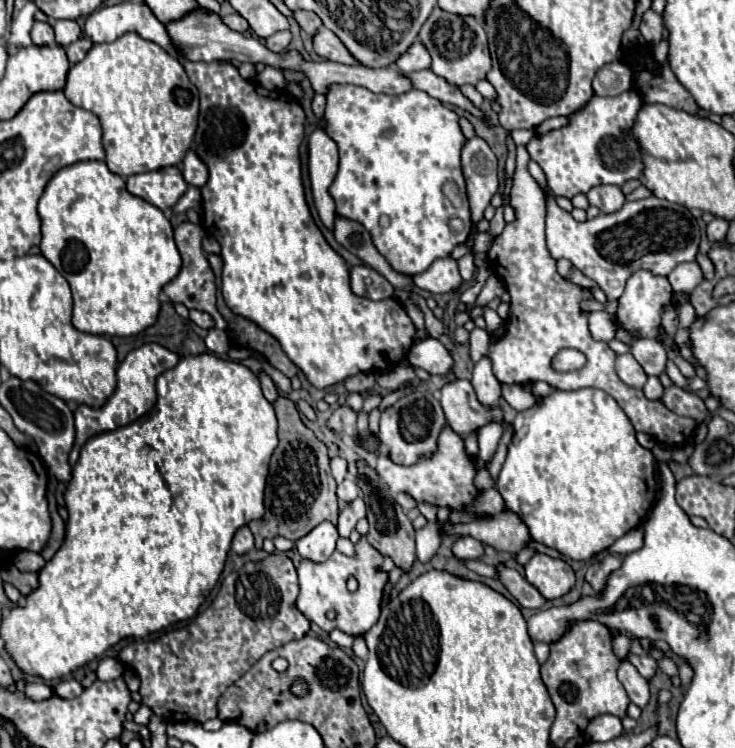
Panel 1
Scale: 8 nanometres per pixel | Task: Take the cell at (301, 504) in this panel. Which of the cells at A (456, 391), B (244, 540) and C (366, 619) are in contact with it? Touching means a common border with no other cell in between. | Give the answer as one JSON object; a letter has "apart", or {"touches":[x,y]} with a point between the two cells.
{"A":"apart","B":{"touches":[252,534]},"C":"apart"}

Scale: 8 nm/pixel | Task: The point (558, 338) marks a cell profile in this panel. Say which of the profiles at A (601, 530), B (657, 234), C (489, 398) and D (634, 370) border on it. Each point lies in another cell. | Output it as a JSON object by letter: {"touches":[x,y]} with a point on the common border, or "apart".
{"A":{"touches":[609,395]},"B":{"touches":[545,228]},"C":{"touches":[492,370]},"D":{"touches":[620,378]}}

